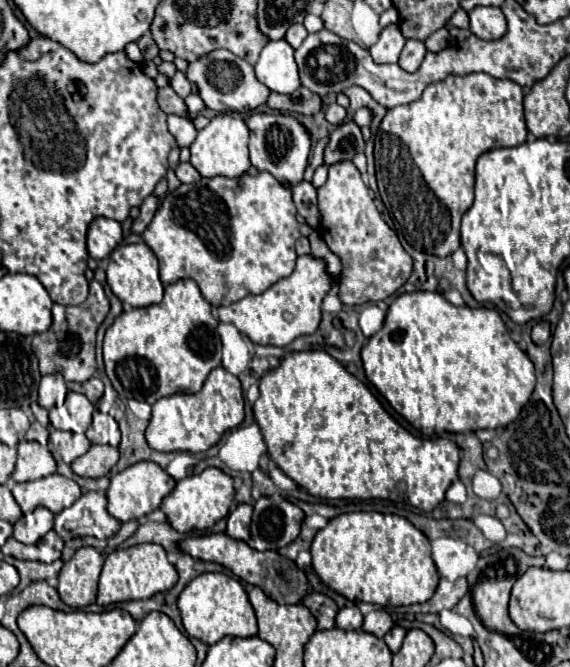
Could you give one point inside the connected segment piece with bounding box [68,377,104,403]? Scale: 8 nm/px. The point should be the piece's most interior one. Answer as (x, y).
(93, 388)

